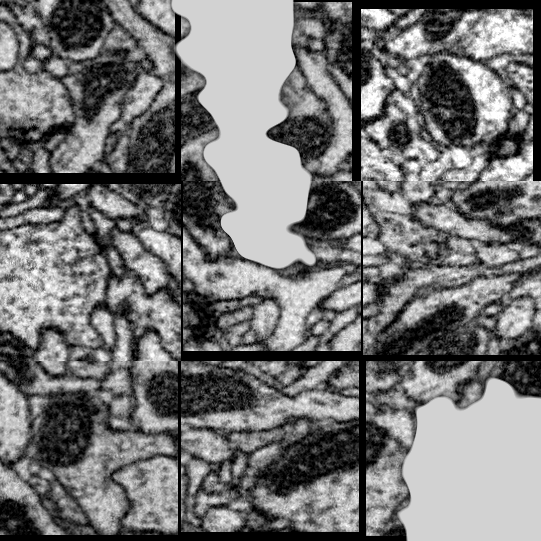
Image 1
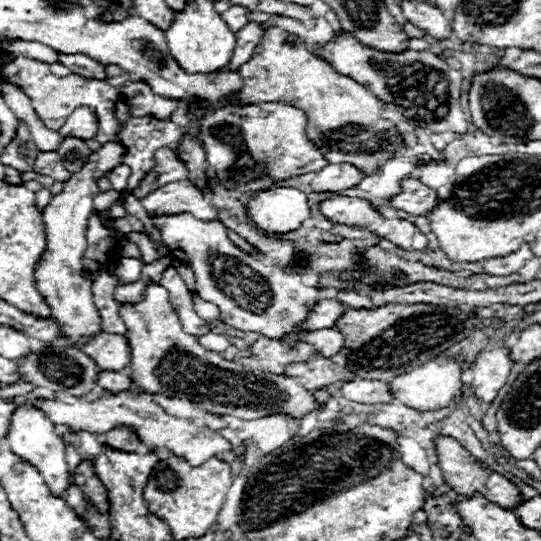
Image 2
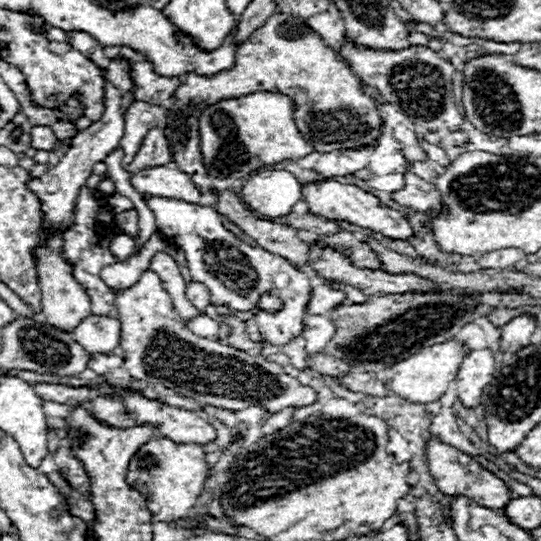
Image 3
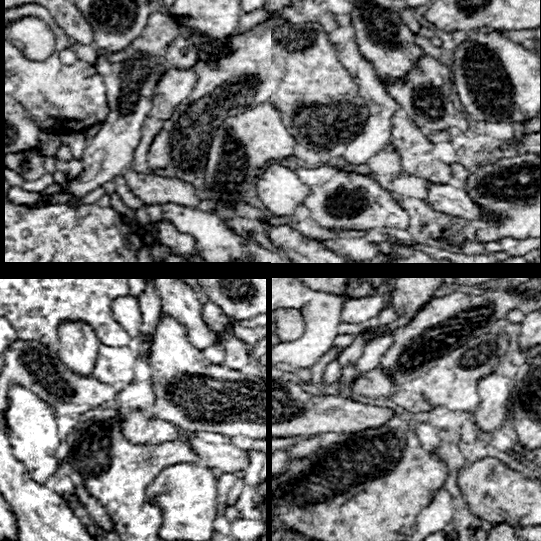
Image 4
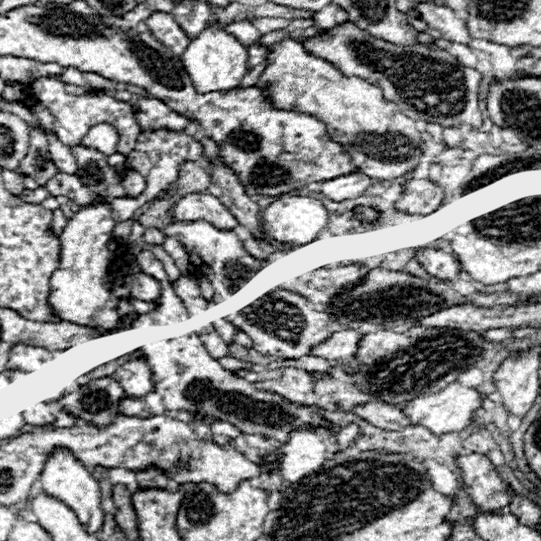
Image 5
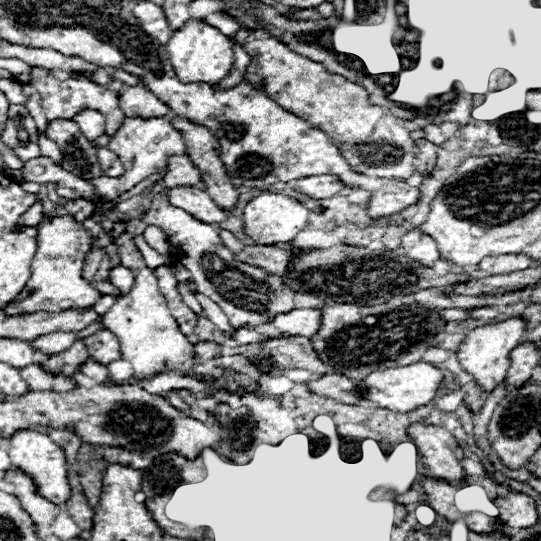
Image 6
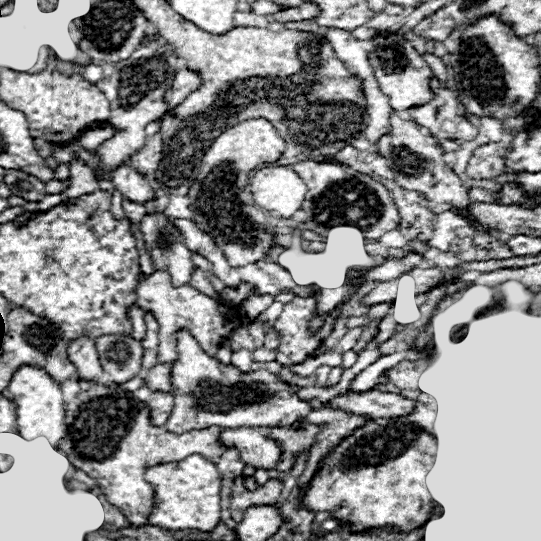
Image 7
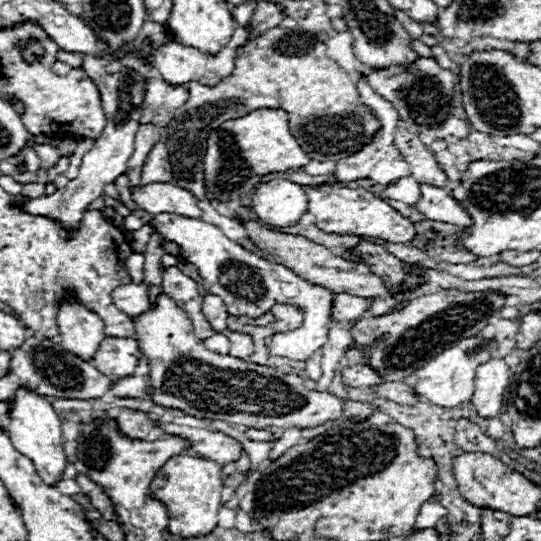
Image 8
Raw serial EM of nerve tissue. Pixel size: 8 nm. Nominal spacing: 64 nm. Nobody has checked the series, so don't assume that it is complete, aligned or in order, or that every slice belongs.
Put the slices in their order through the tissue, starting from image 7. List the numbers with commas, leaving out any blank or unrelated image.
7, 1, 4, 8, 3, 2, 5, 6

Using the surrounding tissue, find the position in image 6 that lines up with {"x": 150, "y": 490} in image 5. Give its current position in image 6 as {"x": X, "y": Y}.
{"x": 117, "y": 459}

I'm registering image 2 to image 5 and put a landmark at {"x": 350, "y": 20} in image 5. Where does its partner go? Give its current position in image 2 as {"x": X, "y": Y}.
{"x": 340, "y": 19}

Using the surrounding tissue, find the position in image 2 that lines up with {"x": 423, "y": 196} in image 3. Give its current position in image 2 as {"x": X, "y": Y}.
{"x": 431, "y": 203}

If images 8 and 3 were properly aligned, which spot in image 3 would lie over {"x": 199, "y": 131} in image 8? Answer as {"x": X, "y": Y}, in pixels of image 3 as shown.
{"x": 194, "y": 115}

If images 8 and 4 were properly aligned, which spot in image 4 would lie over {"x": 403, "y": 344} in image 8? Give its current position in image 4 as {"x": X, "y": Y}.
{"x": 404, "y": 351}

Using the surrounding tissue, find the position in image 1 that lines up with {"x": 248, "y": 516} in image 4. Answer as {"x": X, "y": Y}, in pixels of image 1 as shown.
{"x": 219, "y": 507}

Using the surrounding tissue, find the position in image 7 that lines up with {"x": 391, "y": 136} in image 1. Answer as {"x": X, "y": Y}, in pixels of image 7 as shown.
{"x": 426, "y": 116}

